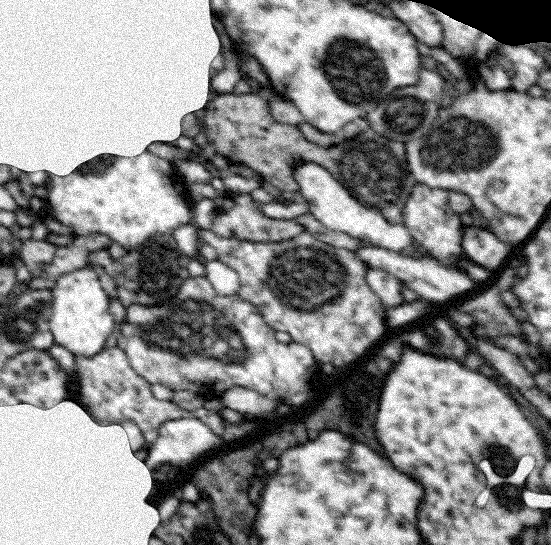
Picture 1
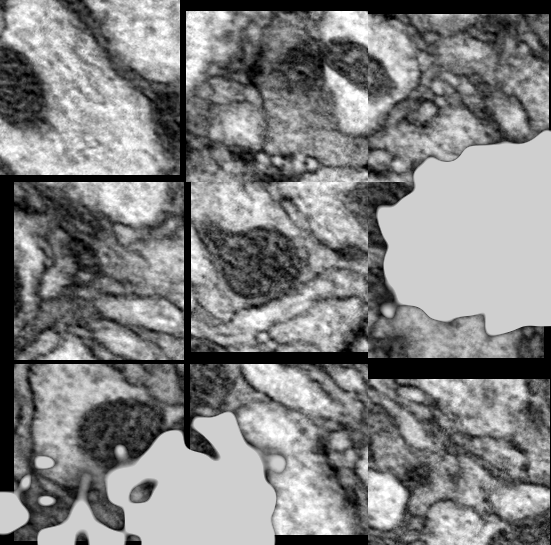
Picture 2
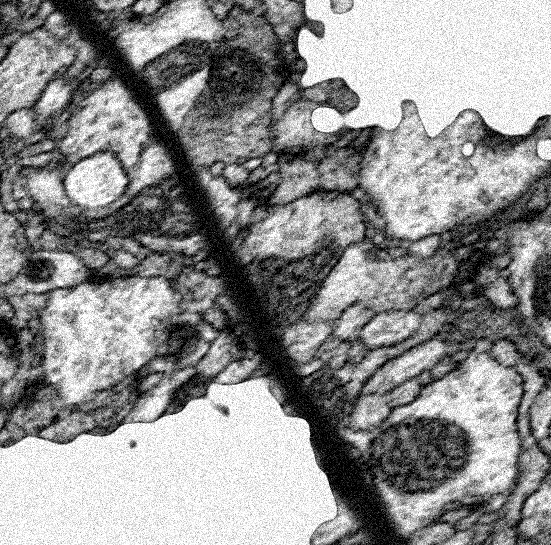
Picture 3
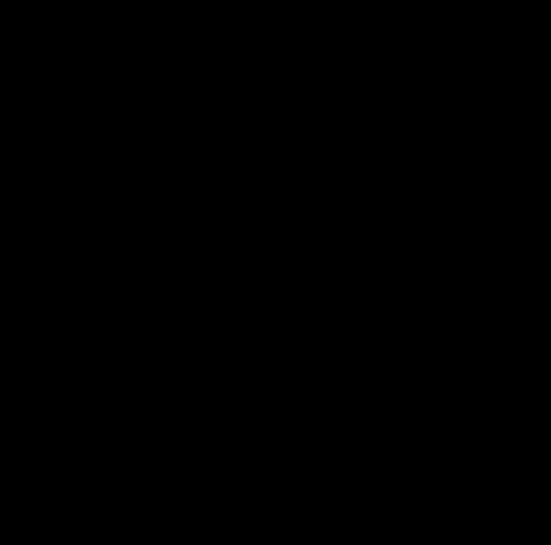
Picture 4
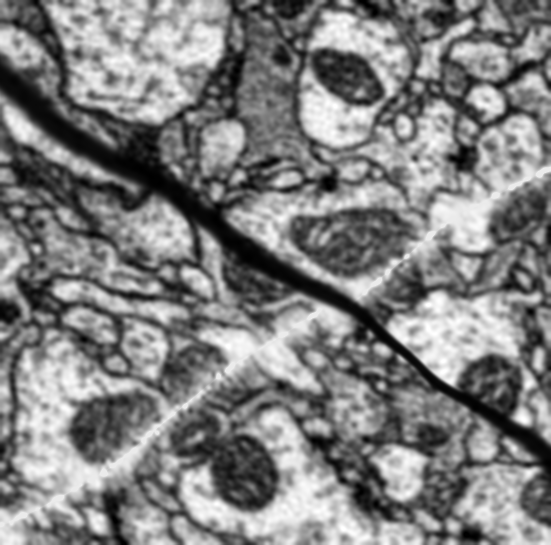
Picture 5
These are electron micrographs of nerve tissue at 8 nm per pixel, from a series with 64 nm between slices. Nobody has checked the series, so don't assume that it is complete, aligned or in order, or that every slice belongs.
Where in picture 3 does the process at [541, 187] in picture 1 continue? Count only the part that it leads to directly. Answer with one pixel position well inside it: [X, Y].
[454, 443]

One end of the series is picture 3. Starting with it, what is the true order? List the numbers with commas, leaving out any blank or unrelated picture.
3, 2, 5, 1

